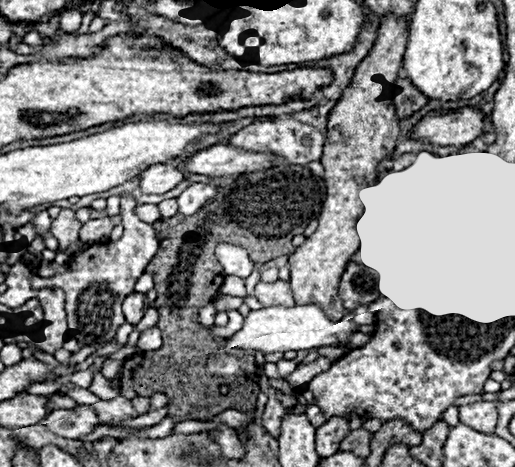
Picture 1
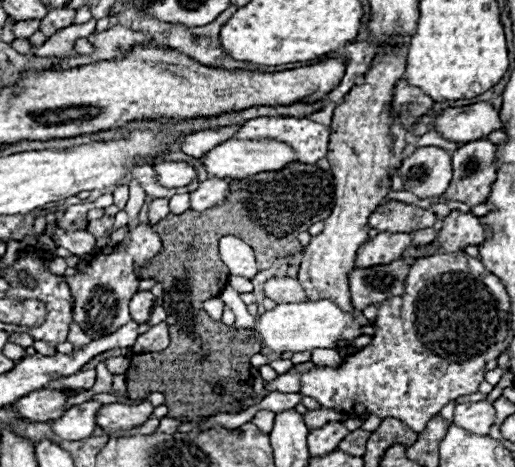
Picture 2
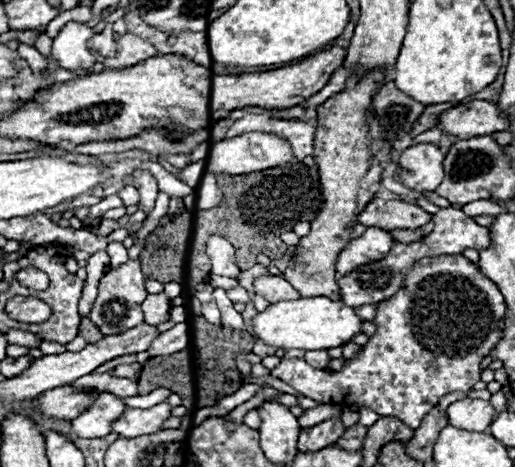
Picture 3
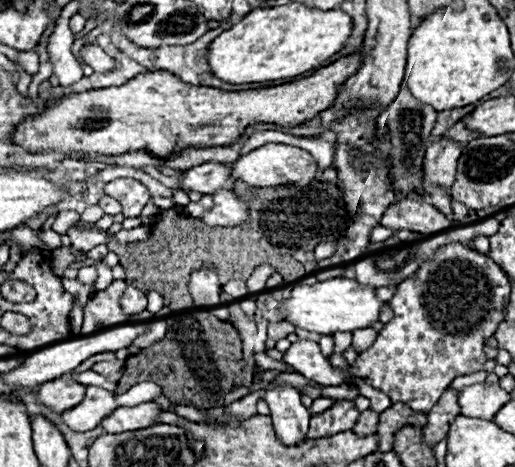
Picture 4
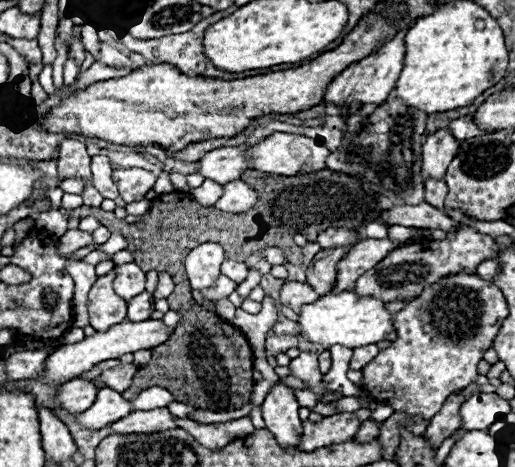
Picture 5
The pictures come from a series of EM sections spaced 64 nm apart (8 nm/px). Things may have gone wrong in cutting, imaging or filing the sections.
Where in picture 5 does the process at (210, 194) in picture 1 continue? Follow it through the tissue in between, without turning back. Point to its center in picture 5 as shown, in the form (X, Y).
(239, 197)

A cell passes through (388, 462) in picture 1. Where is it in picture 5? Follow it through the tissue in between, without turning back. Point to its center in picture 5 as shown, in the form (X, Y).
(417, 456)

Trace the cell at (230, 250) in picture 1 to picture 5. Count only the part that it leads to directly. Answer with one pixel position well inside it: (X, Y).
(237, 272)

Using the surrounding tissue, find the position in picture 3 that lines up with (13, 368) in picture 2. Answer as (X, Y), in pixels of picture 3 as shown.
(20, 369)

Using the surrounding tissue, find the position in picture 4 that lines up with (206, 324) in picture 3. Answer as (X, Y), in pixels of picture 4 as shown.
(215, 322)

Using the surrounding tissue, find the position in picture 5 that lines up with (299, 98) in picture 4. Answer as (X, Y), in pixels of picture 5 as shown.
(301, 85)

